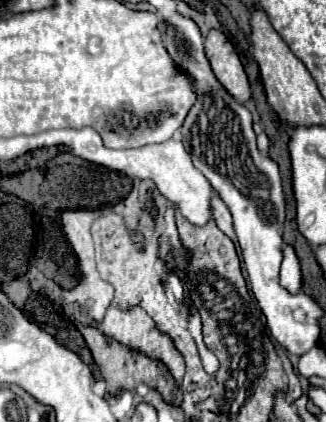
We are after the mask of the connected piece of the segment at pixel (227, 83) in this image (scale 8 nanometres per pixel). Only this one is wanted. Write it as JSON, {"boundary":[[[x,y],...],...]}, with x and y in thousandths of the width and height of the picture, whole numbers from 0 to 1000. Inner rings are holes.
{"boundary":[[[666,69],[641,73],[641,83],[629,88],[629,126],[678,201],[733,244],[752,244],[770,230],[764,192],[721,111],[709,107],[709,97],[690,88],[684,73],[666,73]]]}

